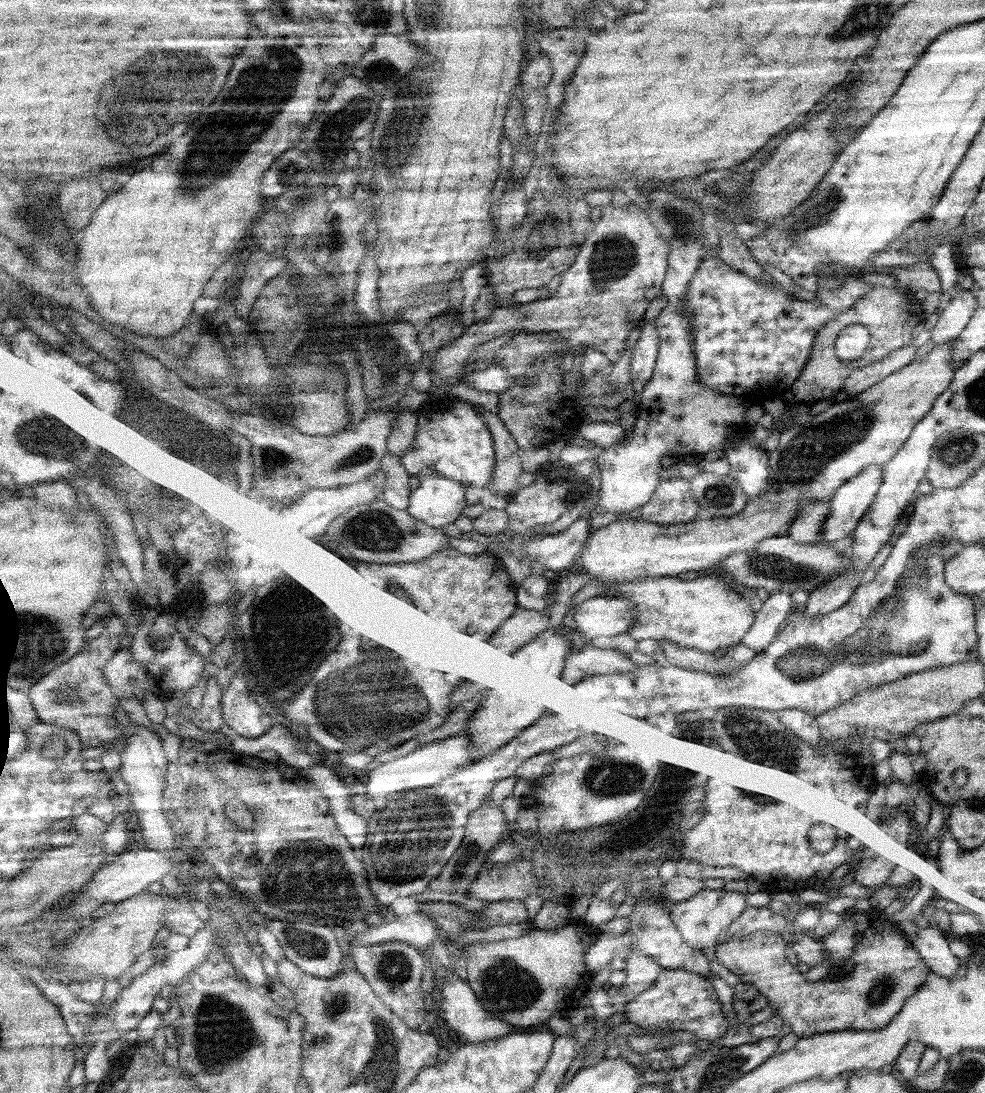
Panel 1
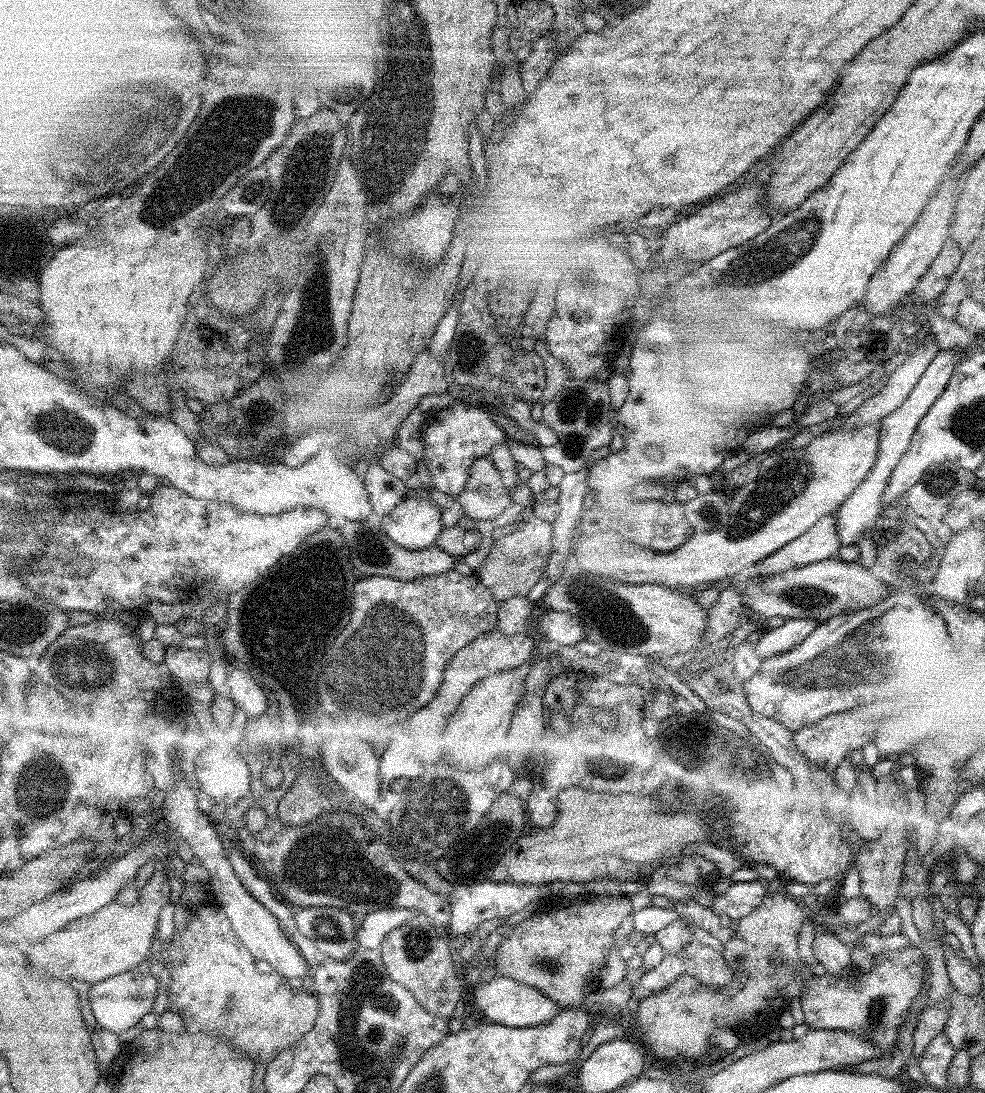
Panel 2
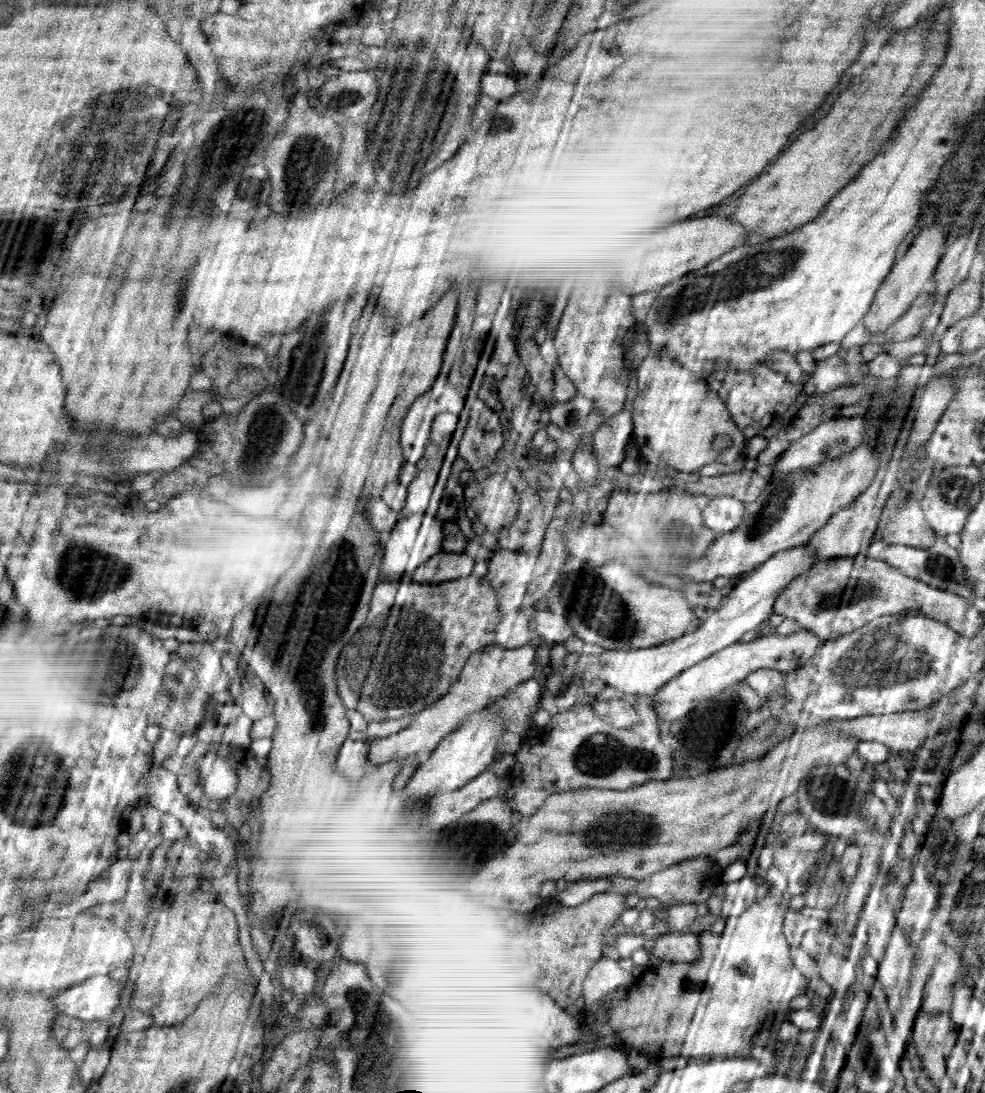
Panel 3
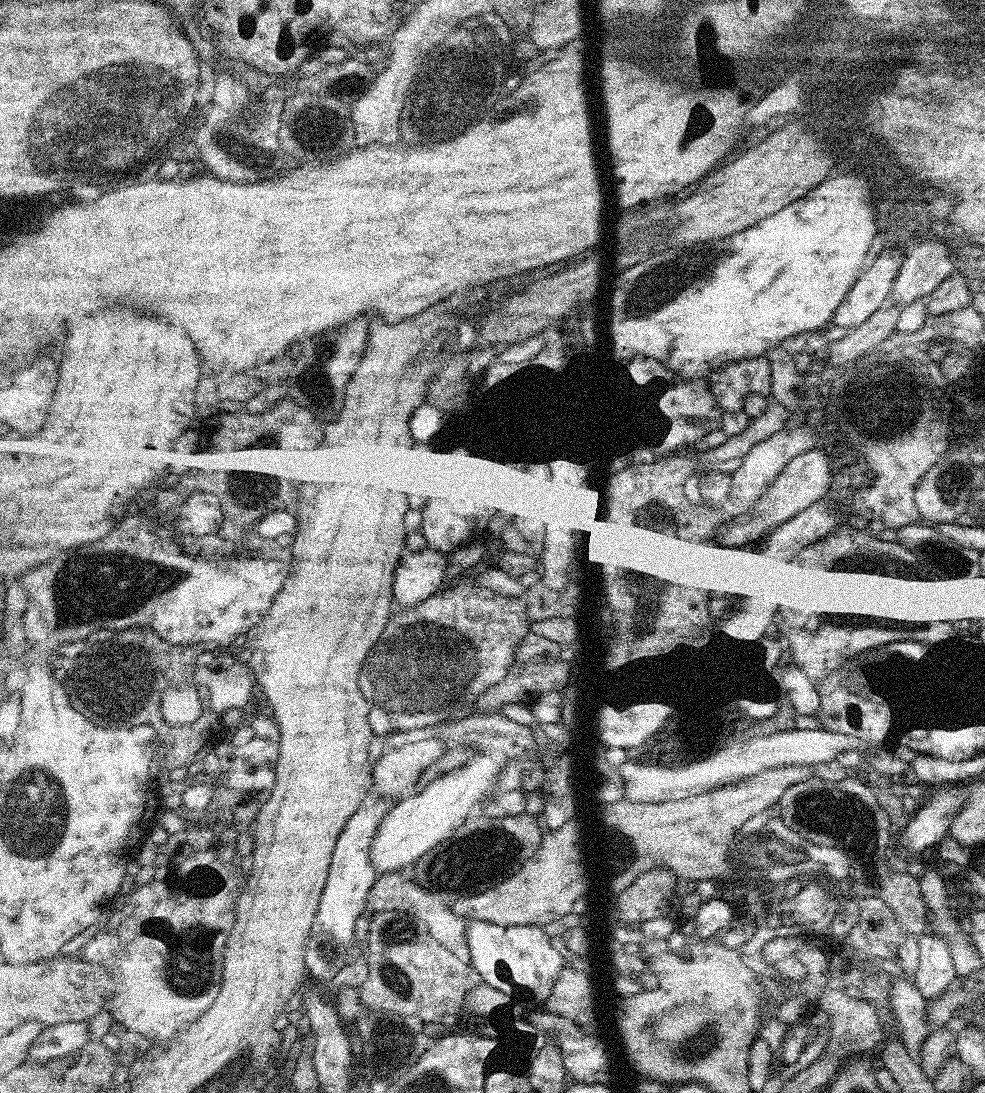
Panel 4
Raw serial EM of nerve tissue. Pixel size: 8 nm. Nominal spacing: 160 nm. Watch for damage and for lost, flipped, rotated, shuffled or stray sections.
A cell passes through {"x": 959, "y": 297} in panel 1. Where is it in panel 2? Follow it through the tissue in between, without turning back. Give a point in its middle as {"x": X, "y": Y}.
{"x": 900, "y": 383}

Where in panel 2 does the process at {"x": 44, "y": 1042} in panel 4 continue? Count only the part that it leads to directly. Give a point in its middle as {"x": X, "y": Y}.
{"x": 120, "y": 1003}

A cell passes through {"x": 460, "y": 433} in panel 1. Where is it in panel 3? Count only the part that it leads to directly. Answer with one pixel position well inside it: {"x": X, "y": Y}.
{"x": 481, "y": 438}

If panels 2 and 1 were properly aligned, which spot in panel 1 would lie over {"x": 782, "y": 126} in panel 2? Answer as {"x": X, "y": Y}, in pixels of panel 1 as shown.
{"x": 803, "y": 104}

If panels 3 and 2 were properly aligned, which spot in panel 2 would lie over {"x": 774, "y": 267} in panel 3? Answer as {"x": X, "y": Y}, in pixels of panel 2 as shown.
{"x": 765, "y": 266}

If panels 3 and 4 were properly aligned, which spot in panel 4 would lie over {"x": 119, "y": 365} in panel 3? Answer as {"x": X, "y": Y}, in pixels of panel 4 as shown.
{"x": 126, "y": 361}

